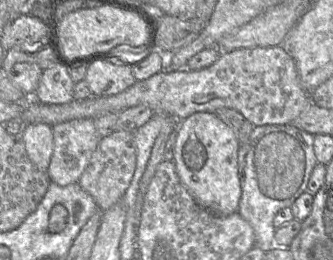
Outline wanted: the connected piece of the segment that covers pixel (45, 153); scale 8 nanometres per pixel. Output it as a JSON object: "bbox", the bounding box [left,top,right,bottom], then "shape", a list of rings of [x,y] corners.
{"bbox":[21,123,53,171],"shape":[[[46,123],[24,124],[21,138],[29,159],[41,171],[48,171],[53,154],[52,126]]]}

